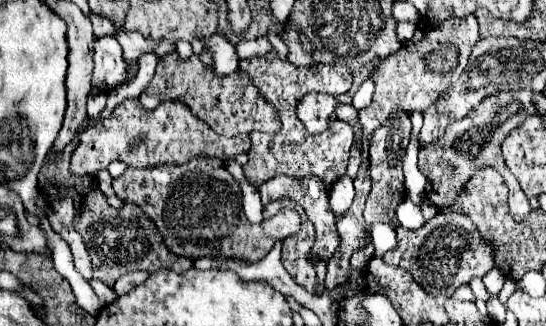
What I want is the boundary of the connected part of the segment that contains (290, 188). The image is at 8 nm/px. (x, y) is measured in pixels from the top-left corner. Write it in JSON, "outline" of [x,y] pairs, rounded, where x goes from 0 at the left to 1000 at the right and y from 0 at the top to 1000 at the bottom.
{"outline":[[[502,540],[498,552],[484,558],[476,577],[476,601],[480,601],[480,626],[495,626],[502,613],[516,613],[516,607],[531,607],[542,626],[549,626],[557,638],[557,650],[564,656],[564,669],[571,675],[575,699],[579,699],[579,736],[571,755],[571,785],[582,798],[601,804],[612,773],[623,761],[623,724],[615,706],[615,681],[612,681],[612,656],[604,644],[604,595],[593,571],[593,558],[582,540],[557,540],[557,546],[538,546],[538,540]]]}

